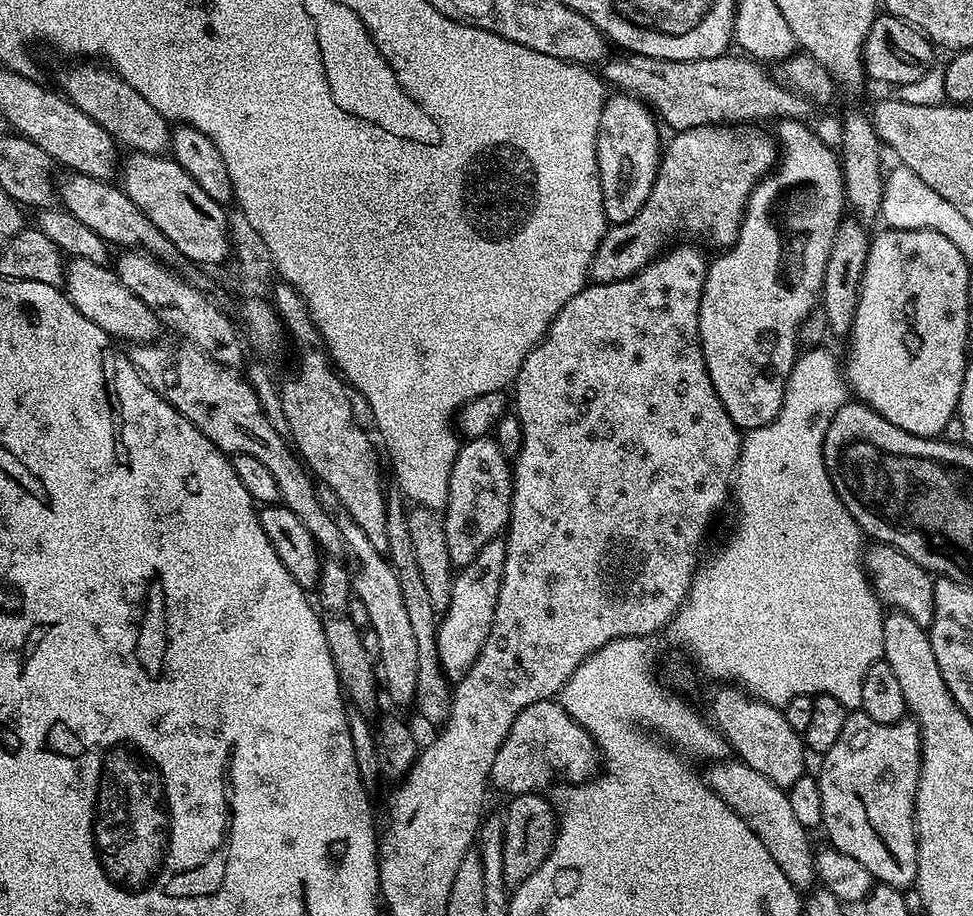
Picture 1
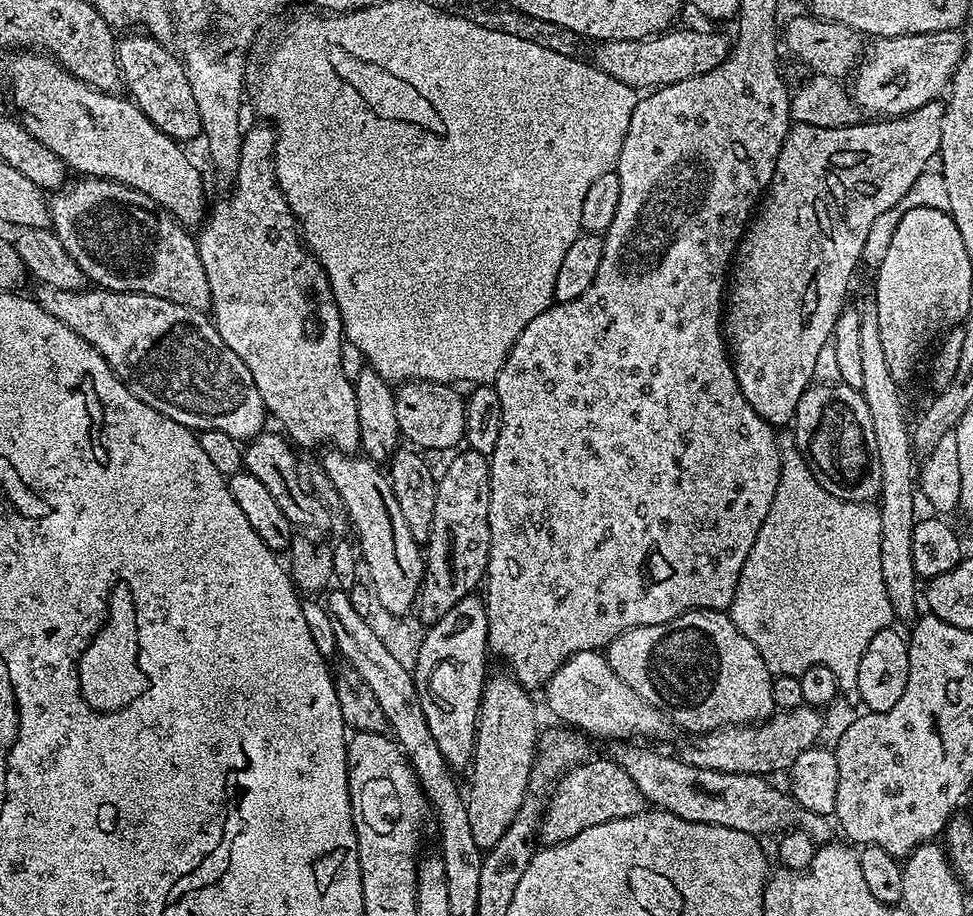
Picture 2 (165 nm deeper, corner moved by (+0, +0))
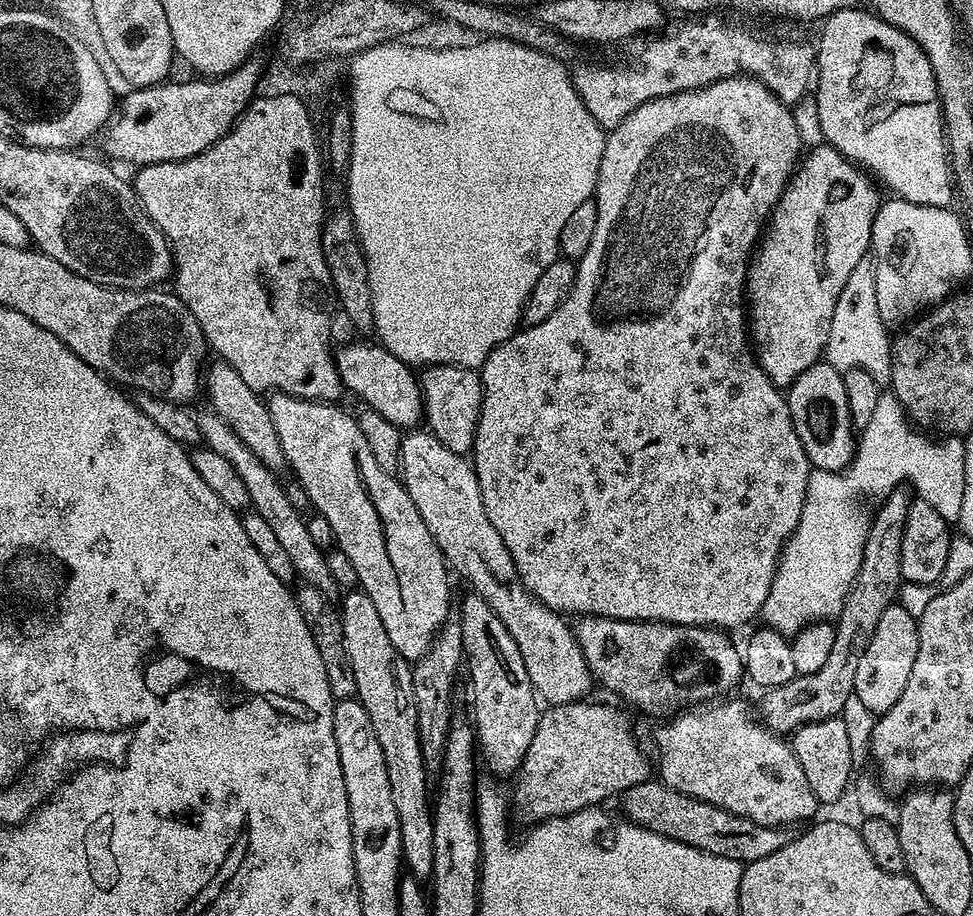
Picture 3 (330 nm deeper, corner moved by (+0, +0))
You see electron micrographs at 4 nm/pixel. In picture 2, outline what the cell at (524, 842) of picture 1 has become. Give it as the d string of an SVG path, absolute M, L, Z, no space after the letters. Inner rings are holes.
M589 758L583 764L569 768L556 781L540 815L538 840L541 845L561 844L590 826L602 826L618 818L630 818L645 811L644 795L634 786L630 776L613 759Z

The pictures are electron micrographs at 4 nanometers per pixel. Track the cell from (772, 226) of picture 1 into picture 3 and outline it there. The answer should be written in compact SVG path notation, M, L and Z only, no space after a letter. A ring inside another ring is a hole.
M827 146L813 147L799 161L773 208L766 235L759 241L748 266L746 327L760 369L777 388L787 389L802 370L821 363L838 294L842 294L842 286L846 286L846 278L850 278L854 266L869 255L874 218L882 203L879 191L877 181L838 150Z

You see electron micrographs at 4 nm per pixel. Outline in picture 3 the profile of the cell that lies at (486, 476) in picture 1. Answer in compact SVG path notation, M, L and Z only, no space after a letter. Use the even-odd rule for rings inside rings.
M449 618L440 627L440 631L437 632L431 646L428 647L428 652L422 654L422 658L411 665L414 706L418 714L418 738L422 746L424 763L429 766L439 765L442 760L444 743L450 727L448 714L452 704L452 682L456 674L456 667L459 664L461 667L463 655L462 626L459 619Z

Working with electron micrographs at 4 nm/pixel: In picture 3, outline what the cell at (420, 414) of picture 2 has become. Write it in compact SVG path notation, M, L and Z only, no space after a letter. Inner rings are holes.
M351 342L335 349L336 369L340 375L340 383L348 388L367 407L377 411L401 430L412 430L416 423L424 420L424 395L420 391L420 382L415 372L403 360L397 358L390 349L379 343L358 344Z

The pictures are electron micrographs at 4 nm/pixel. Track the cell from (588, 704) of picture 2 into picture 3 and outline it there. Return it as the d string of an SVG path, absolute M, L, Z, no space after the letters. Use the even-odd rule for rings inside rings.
M412 430L401 442L398 476L410 494L414 506L418 506L418 514L422 522L426 522L426 530L430 530L434 542L438 542L445 565L452 572L456 571L472 587L469 589L475 595L484 599L486 606L490 606L490 610L494 610L494 614L502 618L502 626L510 630L510 638L518 642L522 662L526 662L526 674L530 674L530 682L537 697L541 701L548 700L544 702L549 705L571 704L574 700L584 700L587 692L594 688L594 681L591 670L586 666L580 643L577 642L570 624L564 621L567 619L550 606L546 606L520 583L510 552L506 550L506 542L502 542L502 534L498 534L490 518L486 518L486 506L482 506L482 494L475 467L465 457L454 454L454 450L446 450L446 446L442 446L442 442L438 442L438 438L434 438L431 432Z

